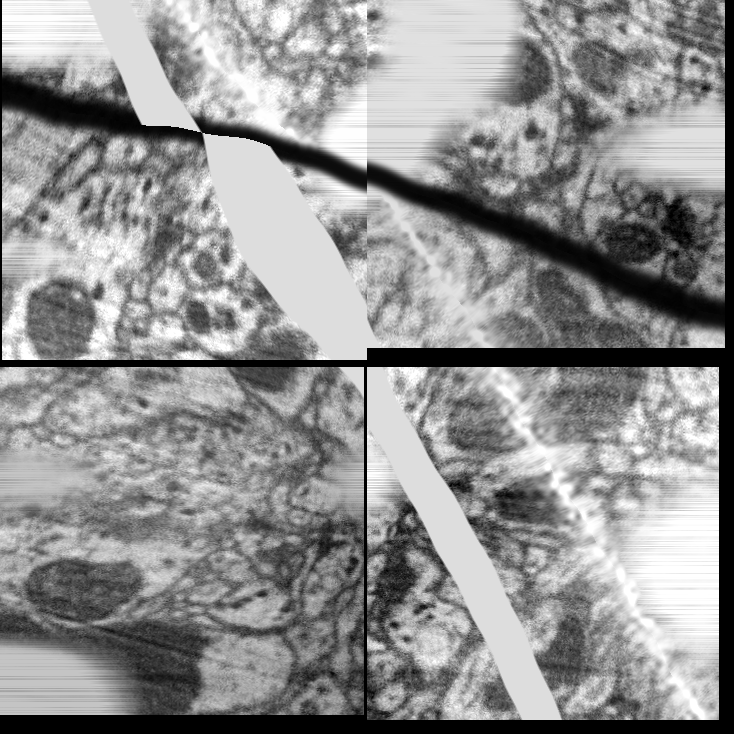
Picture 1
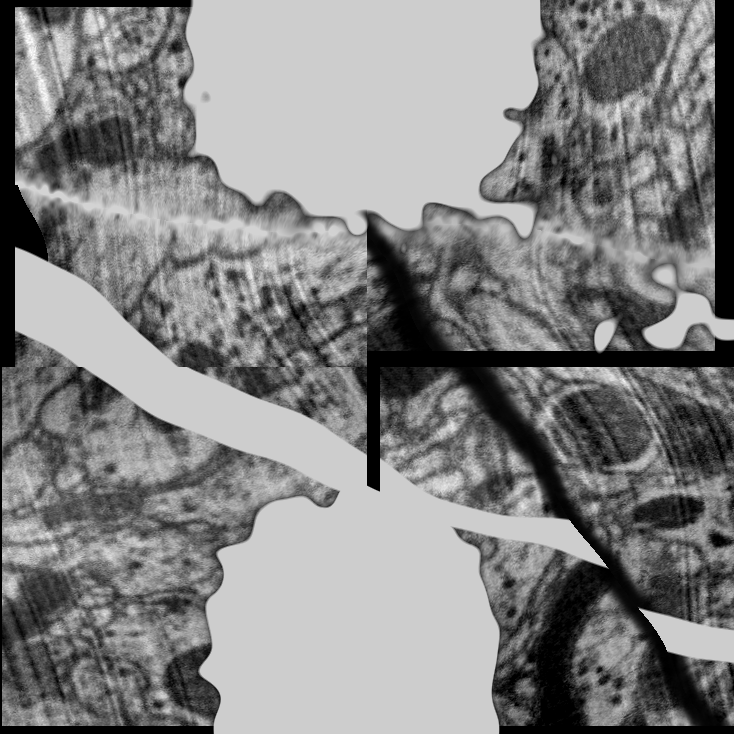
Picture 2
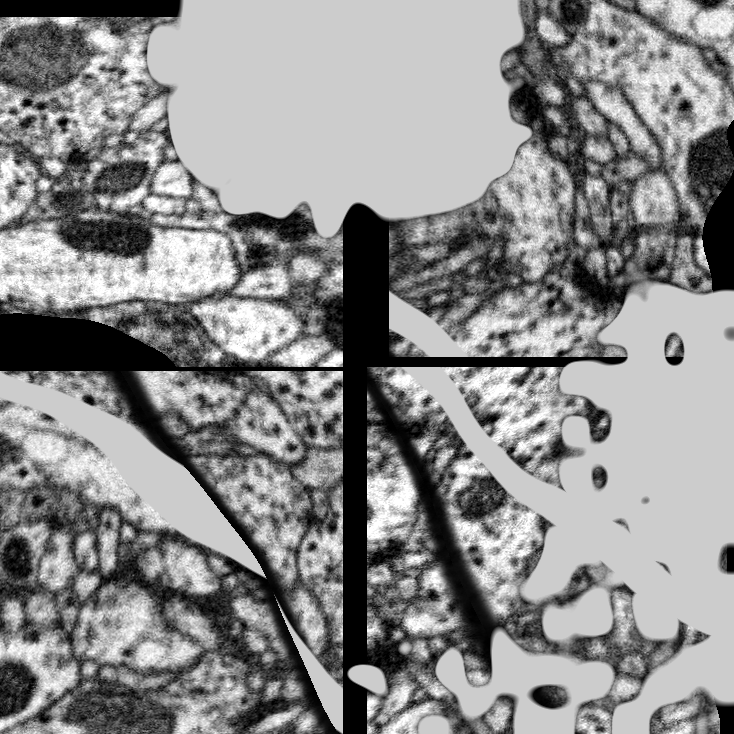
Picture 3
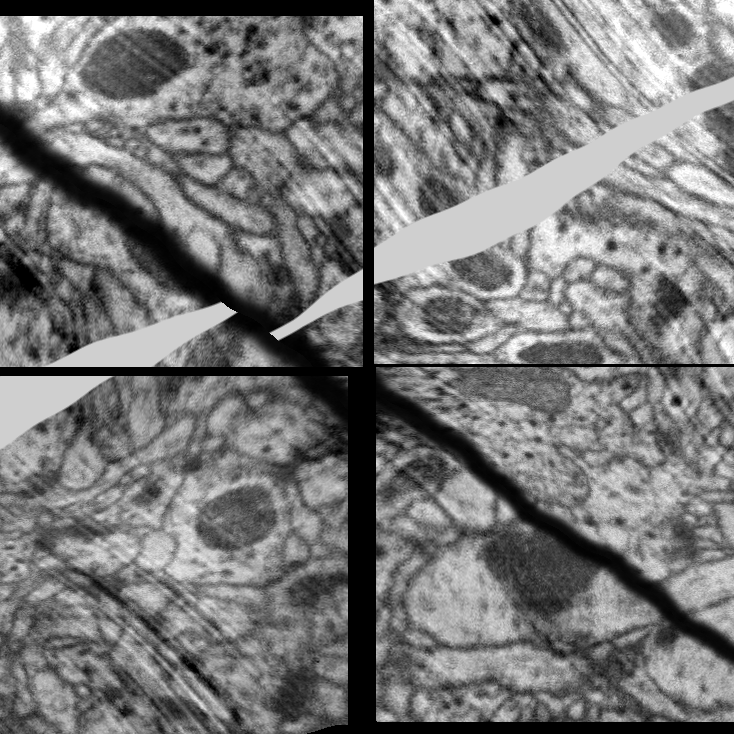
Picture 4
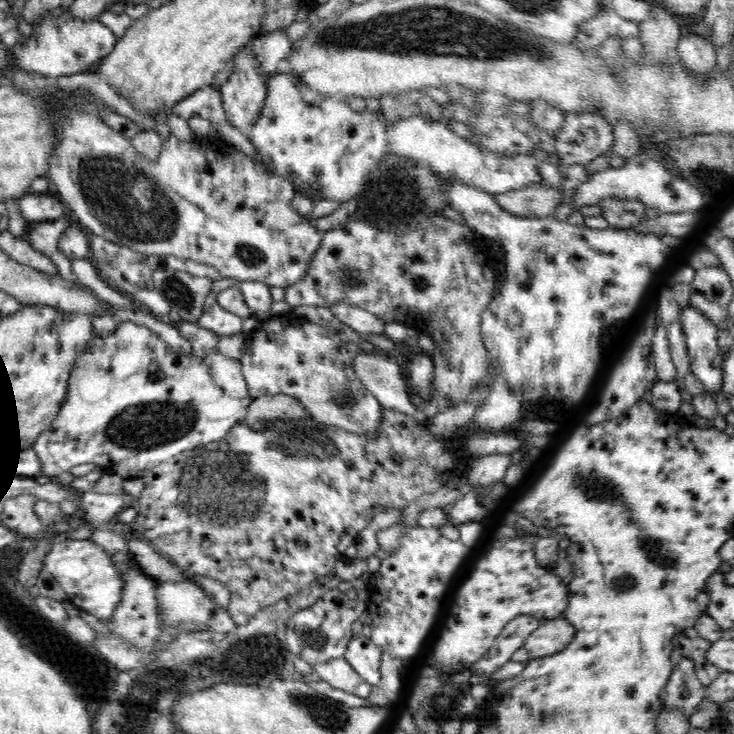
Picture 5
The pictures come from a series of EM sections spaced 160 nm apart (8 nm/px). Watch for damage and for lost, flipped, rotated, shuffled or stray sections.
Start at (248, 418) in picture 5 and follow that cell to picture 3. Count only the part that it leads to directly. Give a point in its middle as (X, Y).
(138, 682)

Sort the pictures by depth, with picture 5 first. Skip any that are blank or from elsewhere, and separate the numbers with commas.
5, 3, 4, 1, 2

